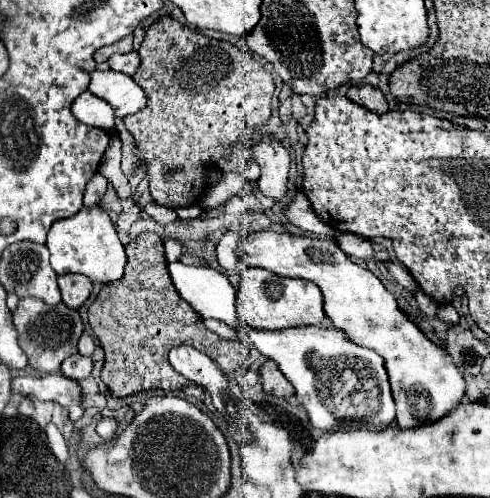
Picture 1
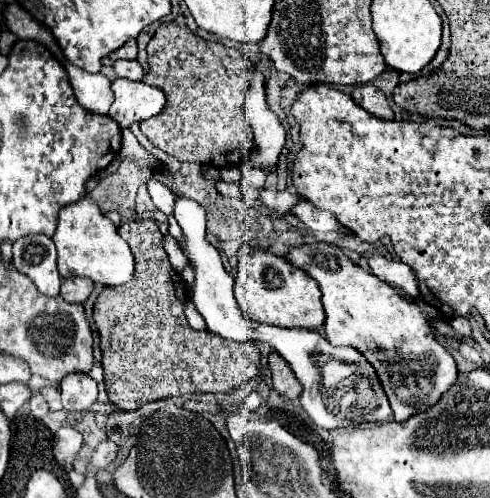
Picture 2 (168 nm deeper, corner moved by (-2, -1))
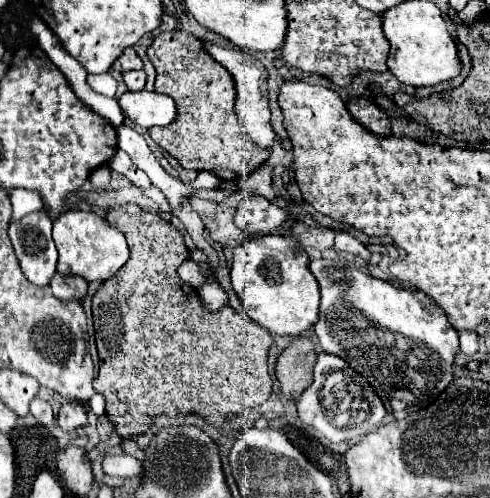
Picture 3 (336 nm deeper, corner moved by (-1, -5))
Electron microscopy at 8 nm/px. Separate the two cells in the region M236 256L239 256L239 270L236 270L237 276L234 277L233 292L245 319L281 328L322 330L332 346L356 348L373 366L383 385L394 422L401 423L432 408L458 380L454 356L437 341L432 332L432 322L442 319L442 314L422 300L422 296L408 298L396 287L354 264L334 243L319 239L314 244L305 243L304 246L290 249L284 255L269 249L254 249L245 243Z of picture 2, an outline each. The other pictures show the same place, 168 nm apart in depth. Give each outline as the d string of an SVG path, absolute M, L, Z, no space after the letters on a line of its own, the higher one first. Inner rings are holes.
M326 239L290 249L284 256L319 284L325 313L324 337L334 347L356 348L365 356L383 385L394 422L401 423L432 408L458 380L454 356L432 332L432 322L443 316L422 296L408 298L396 287L354 264L342 248Z
M245 243L238 249L239 270L234 277L235 300L245 319L281 328L321 331L325 321L319 284L307 272L289 263L284 255L269 249L254 249Z

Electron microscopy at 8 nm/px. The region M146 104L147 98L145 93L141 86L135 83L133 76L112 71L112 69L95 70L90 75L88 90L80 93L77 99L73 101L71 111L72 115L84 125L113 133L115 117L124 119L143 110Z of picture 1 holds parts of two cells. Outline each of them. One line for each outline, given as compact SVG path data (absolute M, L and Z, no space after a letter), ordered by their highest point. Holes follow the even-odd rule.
M95 70L90 75L88 90L95 97L107 101L114 118L124 119L146 107L147 98L133 76L107 70Z
M89 90L78 95L77 99L73 101L71 111L72 115L84 125L97 127L110 133L114 131L112 107L104 99L92 95Z

